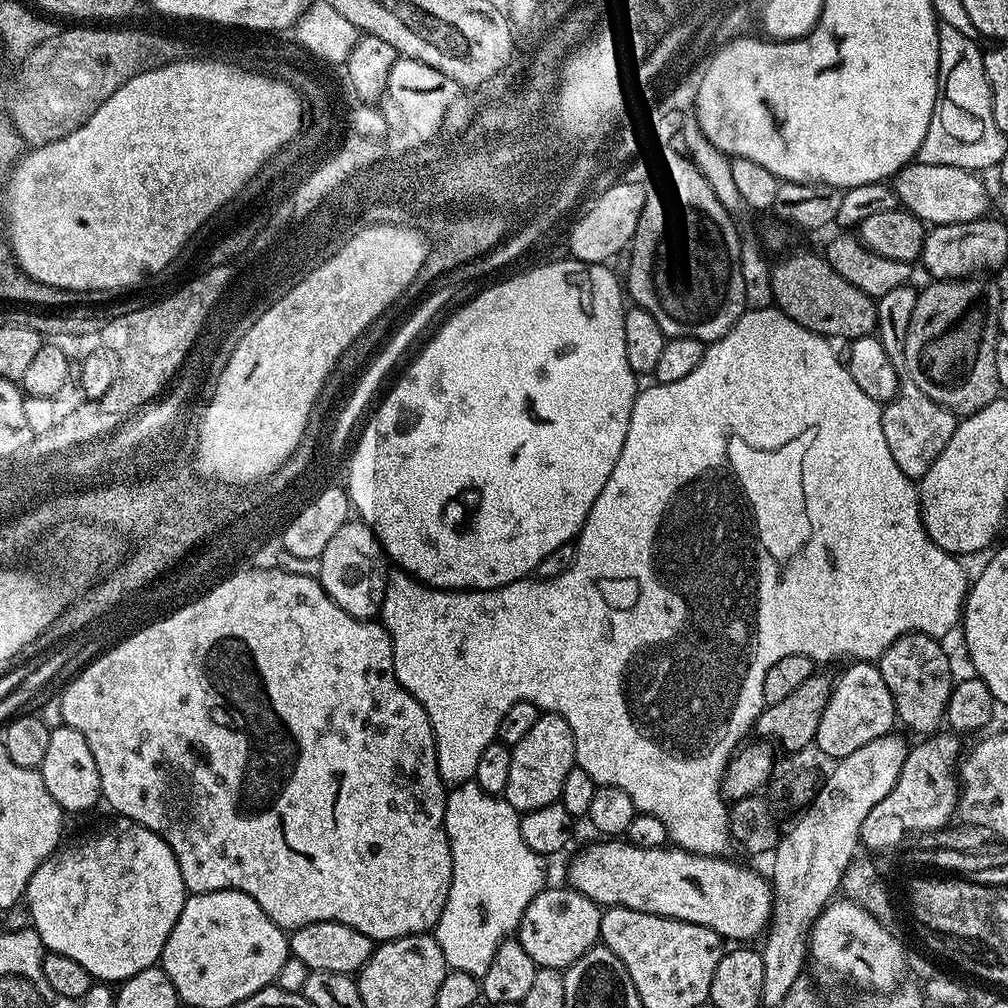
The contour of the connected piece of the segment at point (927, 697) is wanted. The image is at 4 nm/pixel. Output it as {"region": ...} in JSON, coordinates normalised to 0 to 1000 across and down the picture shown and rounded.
{"region":[[[901,627],[885,637],[871,656],[879,681],[887,692],[892,717],[897,717],[905,726],[928,727],[937,714],[946,670],[944,671],[944,659],[934,639],[936,638],[930,632]]]}

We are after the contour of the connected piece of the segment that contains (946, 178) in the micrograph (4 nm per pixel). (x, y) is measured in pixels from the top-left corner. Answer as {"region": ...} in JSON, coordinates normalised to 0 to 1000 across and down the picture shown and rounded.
{"region":[[[900,163],[887,176],[889,194],[894,203],[916,218],[918,223],[957,222],[977,217],[980,210],[980,187],[967,170],[934,163]]]}

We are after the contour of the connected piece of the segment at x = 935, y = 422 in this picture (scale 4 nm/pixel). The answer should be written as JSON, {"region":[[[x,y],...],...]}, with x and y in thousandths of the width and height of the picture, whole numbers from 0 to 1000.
{"region":[[[903,379],[894,380],[887,396],[876,402],[873,418],[879,430],[879,442],[883,442],[887,458],[891,458],[891,466],[906,474],[917,472],[919,466],[923,466],[931,450],[938,446],[938,438],[942,438],[950,420],[944,408],[915,391],[915,387]]]}

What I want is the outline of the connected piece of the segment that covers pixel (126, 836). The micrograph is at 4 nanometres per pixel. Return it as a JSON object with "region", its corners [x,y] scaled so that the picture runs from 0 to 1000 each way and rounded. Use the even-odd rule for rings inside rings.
{"region":[[[125,813],[118,816],[101,822],[88,833],[64,836],[57,841],[34,863],[26,886],[30,917],[40,928],[40,936],[48,944],[73,950],[77,958],[85,958],[99,974],[122,974],[152,959],[163,944],[169,923],[173,923],[185,892],[181,863],[167,836],[145,819]]]}

